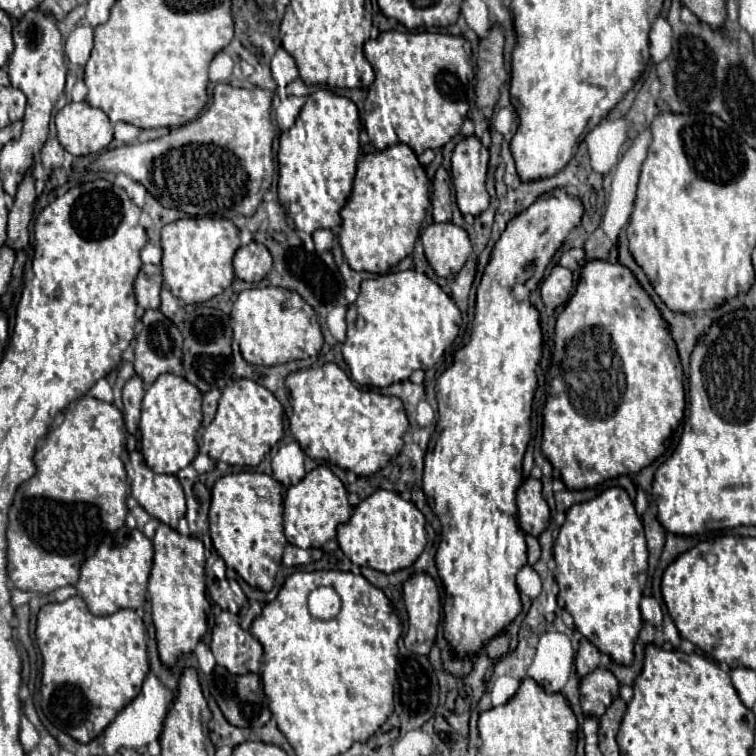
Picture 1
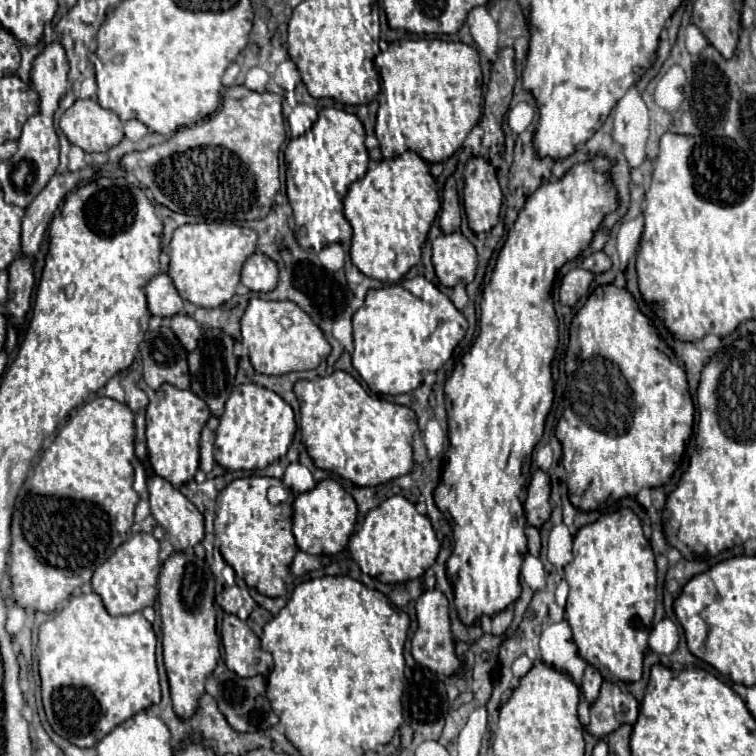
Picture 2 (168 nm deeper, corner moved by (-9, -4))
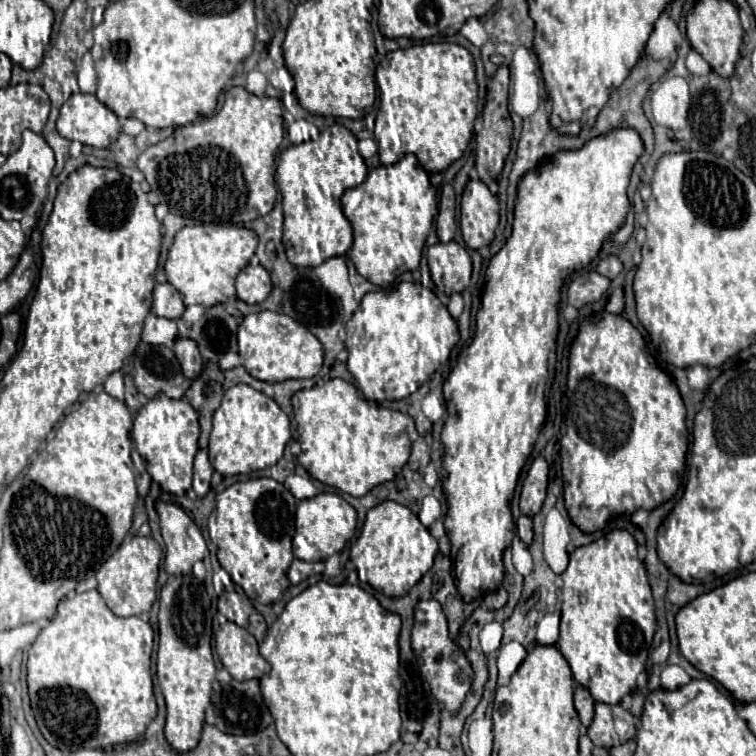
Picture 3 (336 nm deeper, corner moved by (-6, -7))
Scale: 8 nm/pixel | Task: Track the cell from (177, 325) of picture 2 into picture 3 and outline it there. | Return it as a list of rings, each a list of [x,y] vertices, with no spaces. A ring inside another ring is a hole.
[[[177,337],[173,343],[173,351],[183,367],[183,375],[187,375],[187,379],[193,379],[195,375],[199,375],[201,367],[203,367],[203,359],[197,347],[197,341],[189,339],[189,337]]]

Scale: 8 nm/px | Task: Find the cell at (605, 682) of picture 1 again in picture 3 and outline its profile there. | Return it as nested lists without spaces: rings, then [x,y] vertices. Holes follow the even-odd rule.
[[[595,703],[595,717],[593,717],[591,725],[587,727],[587,737],[593,741],[593,745],[611,749],[619,743],[625,743],[627,739],[631,739],[635,735],[635,721],[637,719],[627,709],[623,709],[621,703],[617,703],[617,705]],[[615,719],[623,719],[629,725],[623,739],[615,731]]]

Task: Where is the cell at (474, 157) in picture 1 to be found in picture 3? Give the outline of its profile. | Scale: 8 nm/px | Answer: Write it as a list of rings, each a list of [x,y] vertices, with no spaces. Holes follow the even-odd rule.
[[[471,179],[465,185],[461,197],[459,218],[459,226],[467,247],[479,249],[483,245],[489,245],[493,241],[497,225],[499,201],[481,179]]]

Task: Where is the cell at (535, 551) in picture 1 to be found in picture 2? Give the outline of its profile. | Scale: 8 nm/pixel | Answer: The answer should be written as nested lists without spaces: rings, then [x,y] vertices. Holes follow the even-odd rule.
[[[528,526],[526,528],[526,538],[528,538],[528,552],[532,556],[538,556],[538,552],[540,552],[540,534],[538,534],[538,528]]]

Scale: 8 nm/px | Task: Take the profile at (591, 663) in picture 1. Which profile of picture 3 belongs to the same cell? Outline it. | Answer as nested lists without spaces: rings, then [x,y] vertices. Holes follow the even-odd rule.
[[[583,685],[575,687],[575,709],[577,709],[577,713],[579,713],[579,719],[581,719],[581,723],[583,723],[585,727],[591,723],[593,705],[595,705],[595,699],[591,697],[589,689],[585,689]]]

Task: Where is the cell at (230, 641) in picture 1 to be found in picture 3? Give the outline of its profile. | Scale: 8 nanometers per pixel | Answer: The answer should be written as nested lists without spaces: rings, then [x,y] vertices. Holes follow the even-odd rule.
[[[231,621],[215,633],[215,649],[223,667],[235,681],[261,679],[271,671],[271,665],[261,657],[255,637]]]

